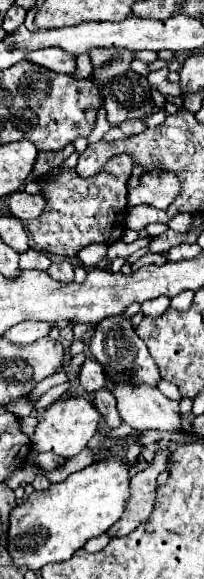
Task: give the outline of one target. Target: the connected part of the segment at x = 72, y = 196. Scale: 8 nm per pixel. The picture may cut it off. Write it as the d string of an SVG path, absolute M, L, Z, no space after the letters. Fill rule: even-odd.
M114 155L102 171L92 177L78 177L74 169L66 169L52 179L36 179L40 195L46 199L44 213L28 223L36 247L44 253L76 259L78 251L90 243L112 245L122 239L126 231L126 209L128 209L128 179L132 173L130 155ZM40 229L40 231L38 231Z

